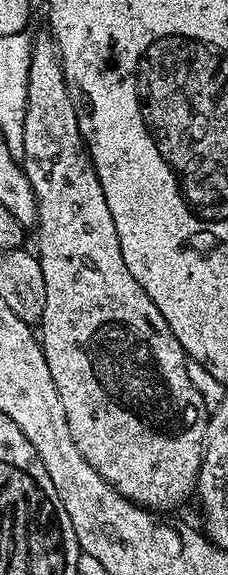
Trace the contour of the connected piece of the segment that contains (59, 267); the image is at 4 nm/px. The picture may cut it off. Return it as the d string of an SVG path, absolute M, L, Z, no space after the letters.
M52 34L36 36L31 49L31 65L27 73L27 113L23 121L23 153L19 157L25 176L31 181L33 192L37 198L37 247L35 254L43 269L43 285L47 285L47 301L43 305L43 317L39 324L39 342L45 354L47 369L51 369L51 377L55 381L55 389L59 389L59 401L63 401L63 413L67 413L67 429L71 429L71 441L79 445L79 453L114 489L136 503L138 507L152 509L154 512L165 511L168 507L177 507L185 503L196 492L197 478L201 472L201 454L205 451L205 430L209 424L210 412L204 411L205 399L199 388L193 384L189 371L185 368L187 356L179 345L175 333L167 325L163 313L155 309L155 301L147 297L143 285L131 277L127 265L123 261L123 249L119 249L119 233L115 233L115 220L111 218L111 209L107 209L107 197L103 197L103 185L99 185L99 177L95 173L95 165L89 156L83 137L79 133L77 120L77 104L74 92L65 84L65 74L61 68L61 54L57 52Z

